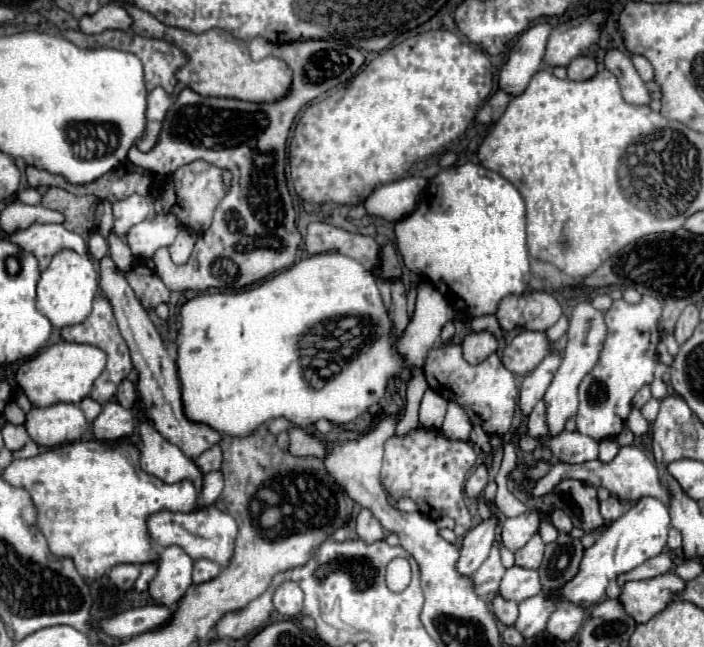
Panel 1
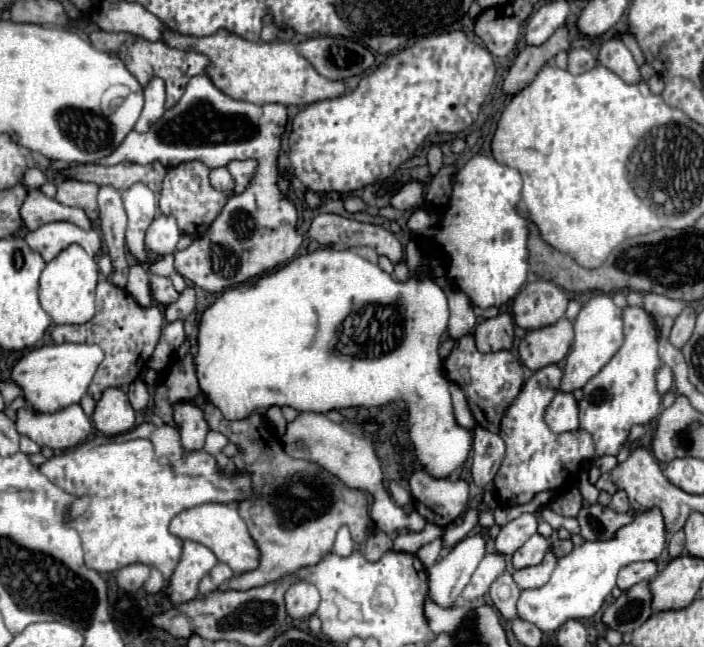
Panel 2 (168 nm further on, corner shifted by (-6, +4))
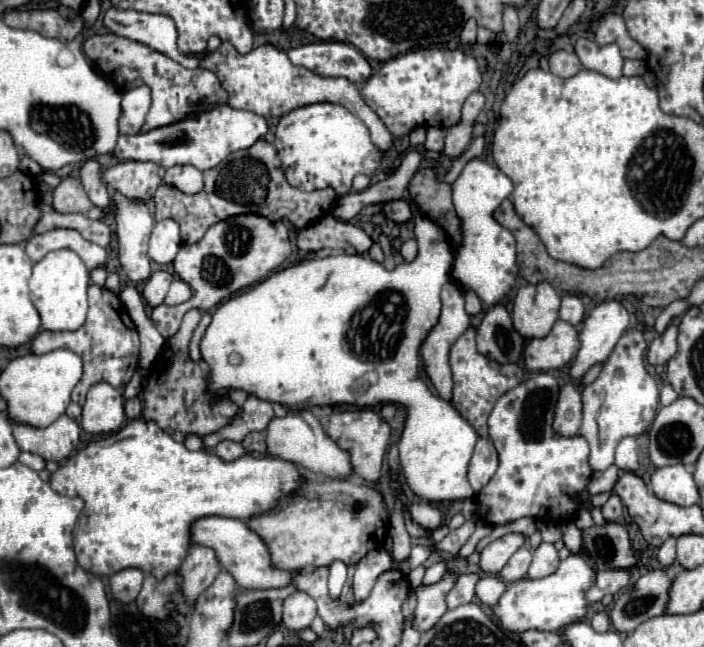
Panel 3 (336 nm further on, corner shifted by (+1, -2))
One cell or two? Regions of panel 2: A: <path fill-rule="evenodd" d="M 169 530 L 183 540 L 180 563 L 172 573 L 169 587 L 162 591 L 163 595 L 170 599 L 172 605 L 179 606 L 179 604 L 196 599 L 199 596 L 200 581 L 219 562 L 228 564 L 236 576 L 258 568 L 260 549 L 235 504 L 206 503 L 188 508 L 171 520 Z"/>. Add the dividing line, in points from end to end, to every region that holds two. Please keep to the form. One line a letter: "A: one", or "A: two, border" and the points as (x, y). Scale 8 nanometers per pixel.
A: two, border (183, 541), (192, 539), (203, 543), (211, 549), (219, 561)

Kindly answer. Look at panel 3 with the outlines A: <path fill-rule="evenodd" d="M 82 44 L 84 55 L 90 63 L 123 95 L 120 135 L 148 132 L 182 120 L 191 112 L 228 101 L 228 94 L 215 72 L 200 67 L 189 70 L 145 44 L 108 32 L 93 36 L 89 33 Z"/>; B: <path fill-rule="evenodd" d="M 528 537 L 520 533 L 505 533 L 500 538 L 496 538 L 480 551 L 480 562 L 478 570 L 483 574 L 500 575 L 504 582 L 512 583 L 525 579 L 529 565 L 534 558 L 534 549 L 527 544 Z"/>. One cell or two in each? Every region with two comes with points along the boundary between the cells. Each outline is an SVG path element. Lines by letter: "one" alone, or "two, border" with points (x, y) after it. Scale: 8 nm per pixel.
A: two, border (122, 93), (141, 84), (145, 84), (150, 90), (151, 102), (140, 127), (141, 132)
B: two, border (526, 544), (519, 547), (508, 558), (498, 574)

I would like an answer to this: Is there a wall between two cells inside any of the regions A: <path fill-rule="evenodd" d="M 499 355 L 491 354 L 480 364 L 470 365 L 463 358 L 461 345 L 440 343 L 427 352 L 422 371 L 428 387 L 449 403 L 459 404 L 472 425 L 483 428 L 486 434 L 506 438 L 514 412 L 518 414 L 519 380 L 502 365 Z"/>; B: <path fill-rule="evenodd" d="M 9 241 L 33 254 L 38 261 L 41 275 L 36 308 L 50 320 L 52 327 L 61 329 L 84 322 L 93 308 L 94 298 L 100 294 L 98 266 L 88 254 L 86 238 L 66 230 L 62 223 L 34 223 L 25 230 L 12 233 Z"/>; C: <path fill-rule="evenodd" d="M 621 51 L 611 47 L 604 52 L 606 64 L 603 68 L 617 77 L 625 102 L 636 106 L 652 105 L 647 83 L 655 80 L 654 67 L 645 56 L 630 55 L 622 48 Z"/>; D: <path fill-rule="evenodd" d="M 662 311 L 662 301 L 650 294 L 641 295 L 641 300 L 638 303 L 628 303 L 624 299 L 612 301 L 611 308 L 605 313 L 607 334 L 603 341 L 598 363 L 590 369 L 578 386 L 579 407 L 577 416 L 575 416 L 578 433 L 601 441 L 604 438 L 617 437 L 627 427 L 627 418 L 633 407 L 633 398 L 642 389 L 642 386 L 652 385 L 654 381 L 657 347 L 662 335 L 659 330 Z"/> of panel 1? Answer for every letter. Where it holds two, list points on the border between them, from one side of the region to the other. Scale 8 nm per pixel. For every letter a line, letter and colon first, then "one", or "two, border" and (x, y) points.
A: one
B: two, border (87, 254), (80, 254), (69, 248), (60, 249), (41, 271)
C: two, border (631, 55), (630, 59), (633, 66), (646, 83)
D: one

